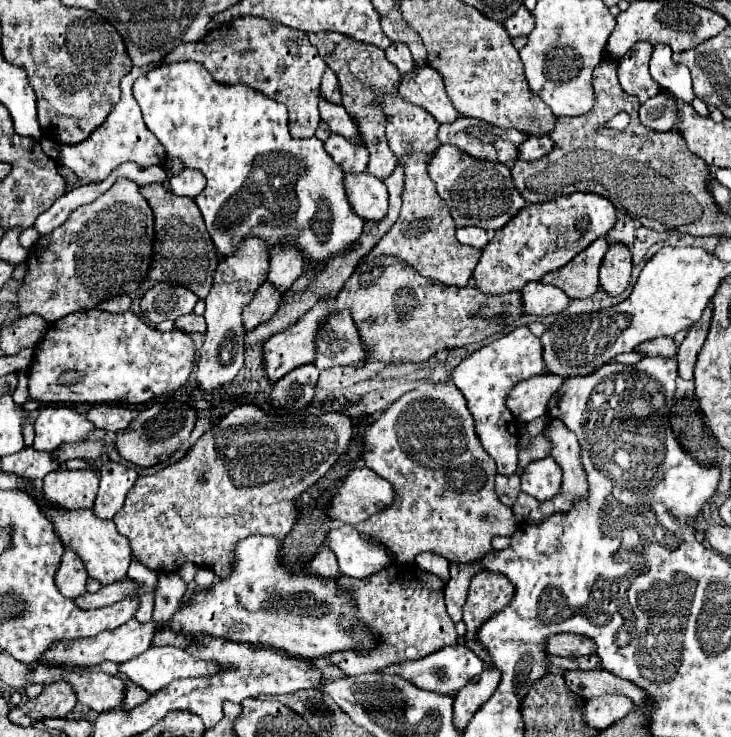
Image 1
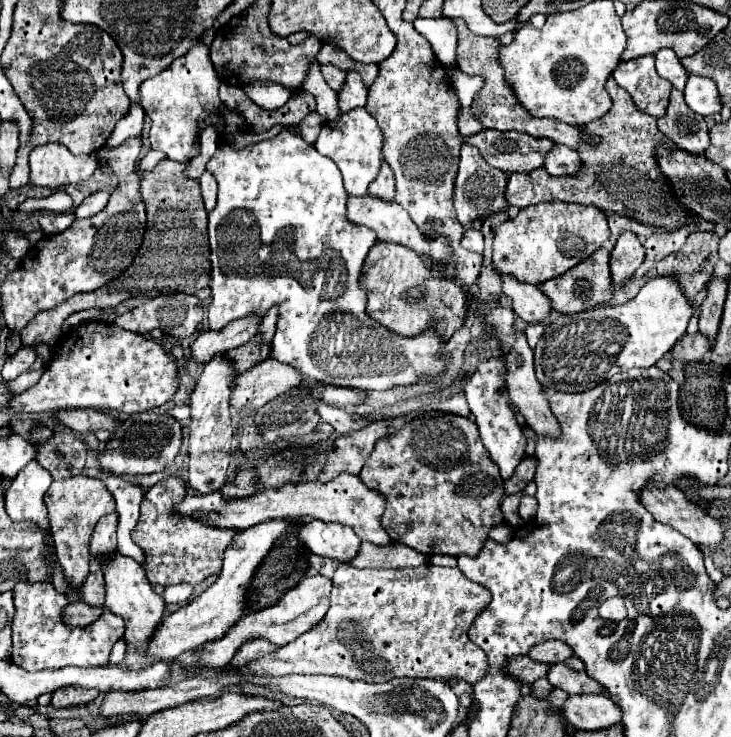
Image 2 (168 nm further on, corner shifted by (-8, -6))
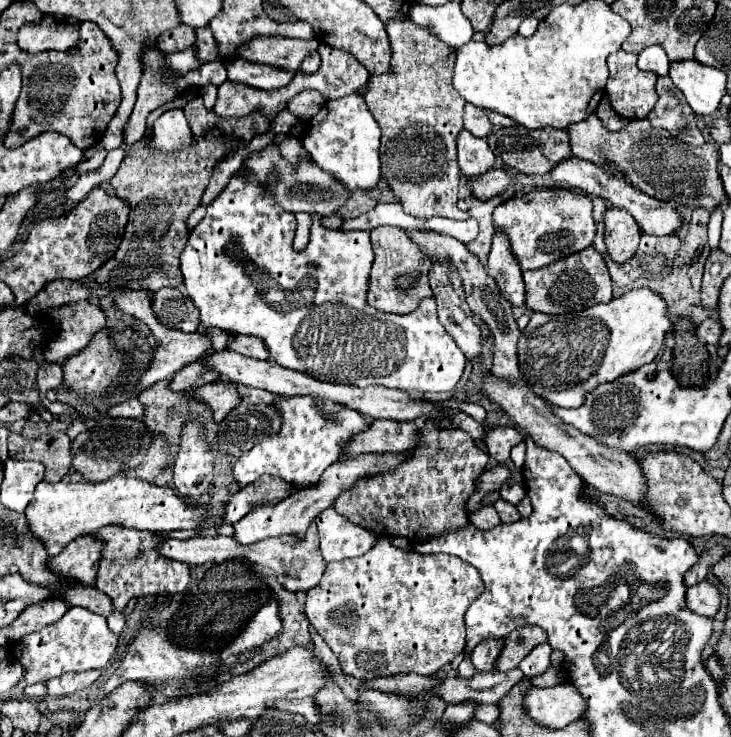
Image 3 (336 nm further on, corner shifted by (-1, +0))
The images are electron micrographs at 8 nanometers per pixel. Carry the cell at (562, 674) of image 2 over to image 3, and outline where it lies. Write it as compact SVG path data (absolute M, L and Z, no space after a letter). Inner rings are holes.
M543 642L543 644L535 646L535 648L521 660L519 668L523 670L523 674L525 674L527 678L539 676L539 674L543 674L543 672L551 666L549 656L551 656L551 646L549 646L547 642Z

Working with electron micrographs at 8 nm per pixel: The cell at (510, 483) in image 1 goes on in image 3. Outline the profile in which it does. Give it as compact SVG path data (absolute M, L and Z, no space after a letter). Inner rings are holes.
M497 500L493 506L495 506L501 522L509 522L509 524L511 524L511 522L517 522L517 520L521 518L519 512L517 512L517 508L515 508L513 504L507 504L507 502L503 502L503 500Z

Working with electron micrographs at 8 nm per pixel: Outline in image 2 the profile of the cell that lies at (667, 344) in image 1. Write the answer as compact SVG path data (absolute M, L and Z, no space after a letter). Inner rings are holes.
M700 332L690 336L686 334L682 340L678 340L674 344L674 348L670 350L672 358L680 360L680 362L696 362L698 358L702 360L702 356L712 348L712 344L706 340L706 336L702 336Z

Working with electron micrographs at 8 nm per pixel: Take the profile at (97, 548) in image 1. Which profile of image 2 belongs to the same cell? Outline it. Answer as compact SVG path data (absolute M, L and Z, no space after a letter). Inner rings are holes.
M114 552L100 560L100 568L102 568L104 580L106 580L104 608L122 616L126 622L124 638L130 644L130 650L126 652L126 660L124 660L126 666L130 666L130 668L150 666L150 662L154 662L154 658L142 658L142 650L144 650L144 642L152 634L154 626L158 626L158 622L164 618L164 608L166 608L164 600L158 598L158 594L154 594L150 582L146 580L146 574L142 572L142 566L138 566L138 562L134 562L134 558Z

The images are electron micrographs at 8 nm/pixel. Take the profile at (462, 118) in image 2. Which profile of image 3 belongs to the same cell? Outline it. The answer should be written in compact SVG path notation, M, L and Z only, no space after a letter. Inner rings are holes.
M471 104L465 106L465 128L477 138L487 138L493 132L493 124L487 114L479 112L479 108L471 108Z

